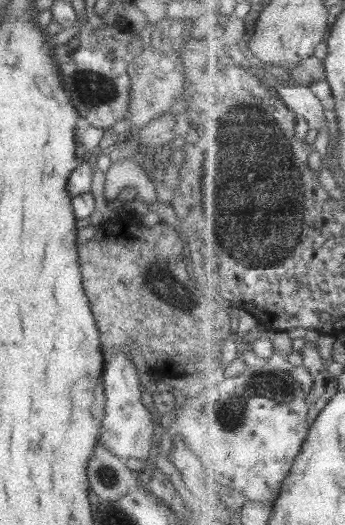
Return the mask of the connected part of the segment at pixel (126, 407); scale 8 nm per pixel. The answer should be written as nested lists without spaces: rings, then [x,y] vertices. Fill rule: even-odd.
[[[111,352],[111,358],[104,358],[101,378],[105,402],[98,442],[116,458],[133,458],[147,462],[151,437],[157,429],[157,424],[141,403],[140,381],[135,366],[123,352]]]

